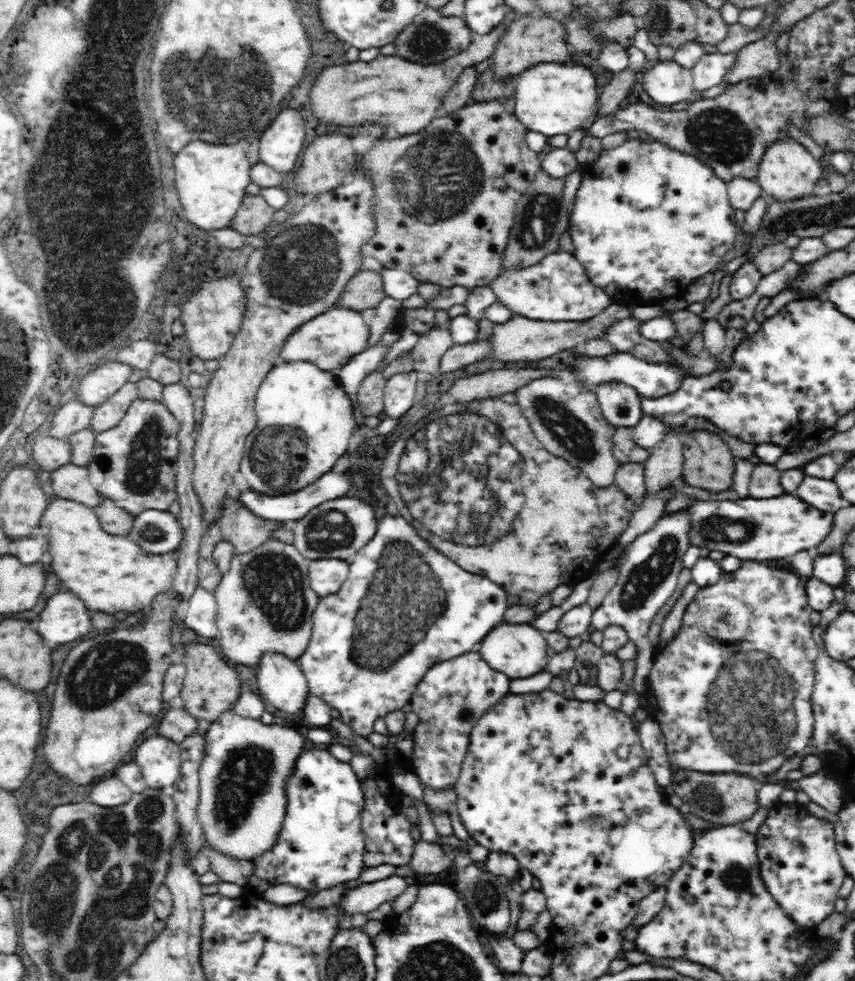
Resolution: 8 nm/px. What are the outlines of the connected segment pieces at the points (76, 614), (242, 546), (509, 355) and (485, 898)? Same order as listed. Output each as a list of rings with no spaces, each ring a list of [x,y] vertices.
[[[74,592],[54,594],[38,616],[36,630],[46,642],[56,644],[84,638],[92,632],[90,610],[84,608],[84,602]]]
[[[228,497],[220,515],[220,526],[224,541],[231,542],[236,555],[250,552],[273,538],[273,532],[284,523],[261,519],[254,515],[240,500]]]
[[[612,304],[608,306],[604,312],[600,312],[600,316],[594,316],[592,320],[584,320],[584,322],[560,322],[560,324],[544,324],[538,320],[528,320],[522,316],[514,316],[512,320],[508,320],[508,324],[496,324],[493,328],[492,342],[490,342],[490,351],[494,354],[496,360],[502,362],[518,362],[518,360],[542,360],[548,358],[552,354],[558,354],[562,350],[574,348],[576,344],[588,342],[592,338],[604,338],[606,328],[612,322],[624,320],[630,316],[630,310],[620,306],[620,304]]]
[[[457,850],[453,864],[456,868],[458,893],[466,903],[471,919],[481,932],[490,934],[509,935],[510,931],[510,904],[506,897],[508,883],[500,877],[488,873],[476,866],[476,862],[470,859],[468,852]]]

